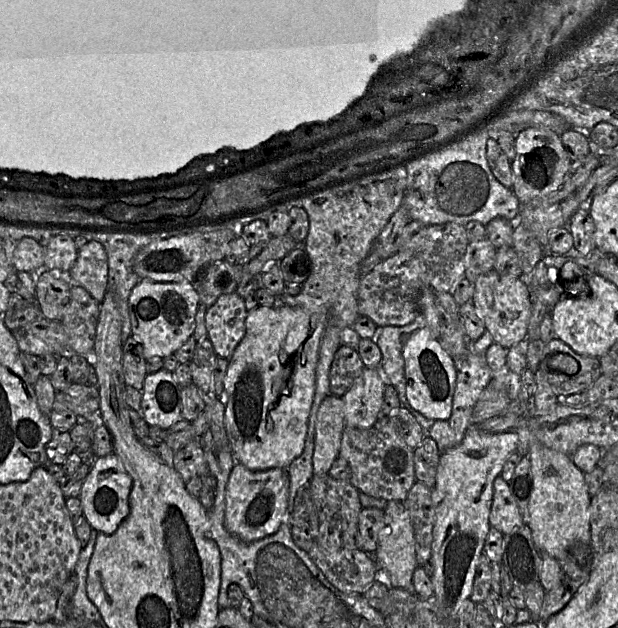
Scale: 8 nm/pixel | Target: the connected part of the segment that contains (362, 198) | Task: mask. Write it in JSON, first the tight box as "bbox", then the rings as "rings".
{"bbox":[279,165,407,513],"rings":[[[401,165],[391,169],[384,170],[375,174],[360,177],[358,179],[338,184],[330,188],[321,190],[310,196],[293,200],[284,205],[279,211],[289,212],[294,207],[304,209],[309,217],[310,226],[307,237],[303,245],[311,261],[311,273],[307,280],[302,284],[303,291],[297,296],[285,295],[279,298],[279,303],[288,306],[314,305],[318,298],[327,303],[329,318],[325,330],[321,337],[318,362],[315,373],[315,394],[311,406],[308,430],[305,439],[305,447],[302,454],[295,458],[287,467],[290,480],[289,498],[287,511],[292,513],[295,499],[300,488],[308,487],[313,477],[313,454],[315,447],[315,426],[319,407],[325,397],[331,395],[330,392],[330,369],[335,353],[342,345],[341,332],[346,327],[353,327],[354,322],[360,316],[358,312],[357,294],[361,280],[361,264],[370,253],[383,229],[387,226],[394,213],[402,205],[403,197],[406,191],[407,168]]]}

